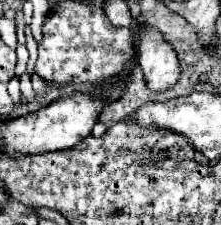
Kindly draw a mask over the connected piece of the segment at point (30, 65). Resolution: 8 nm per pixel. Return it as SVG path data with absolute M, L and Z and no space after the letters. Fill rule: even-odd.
M26 26L25 28L25 37L26 37L26 46L29 52L29 60L27 63L26 72L29 73L29 75L31 76L34 74L34 67L38 58L38 46L32 35L31 28L29 26Z

